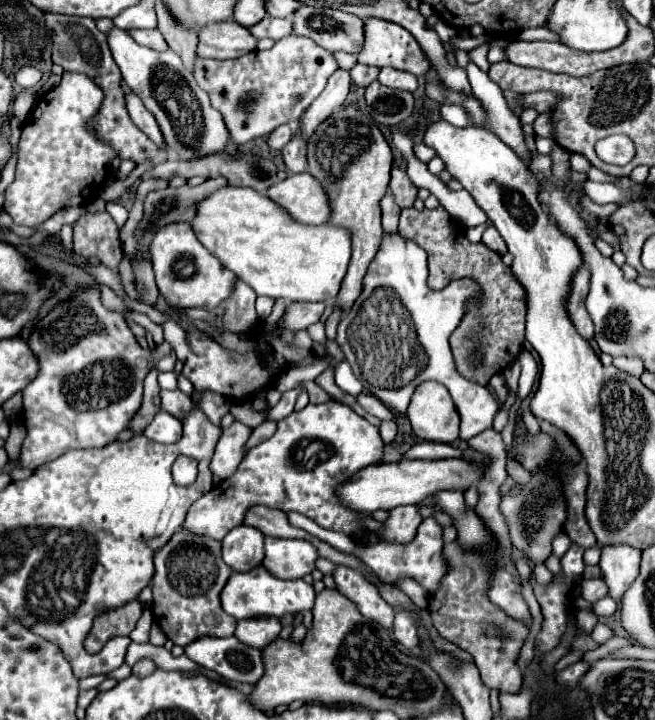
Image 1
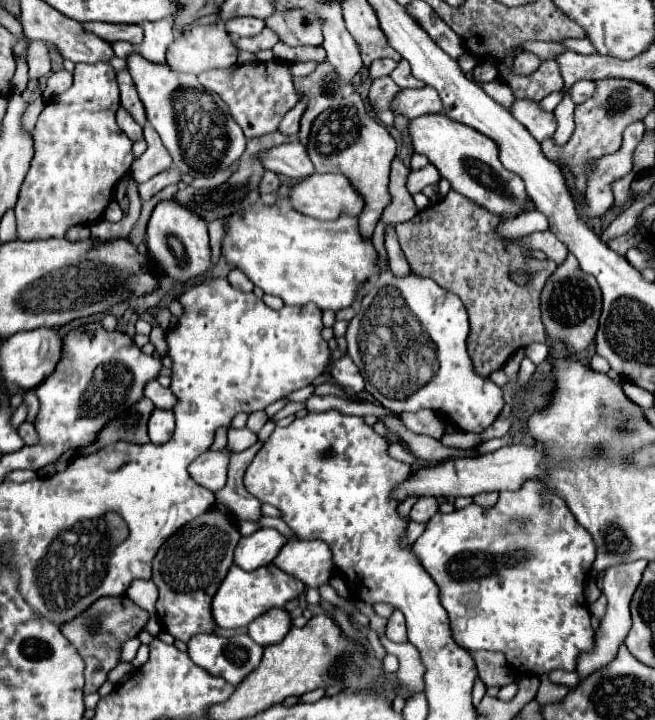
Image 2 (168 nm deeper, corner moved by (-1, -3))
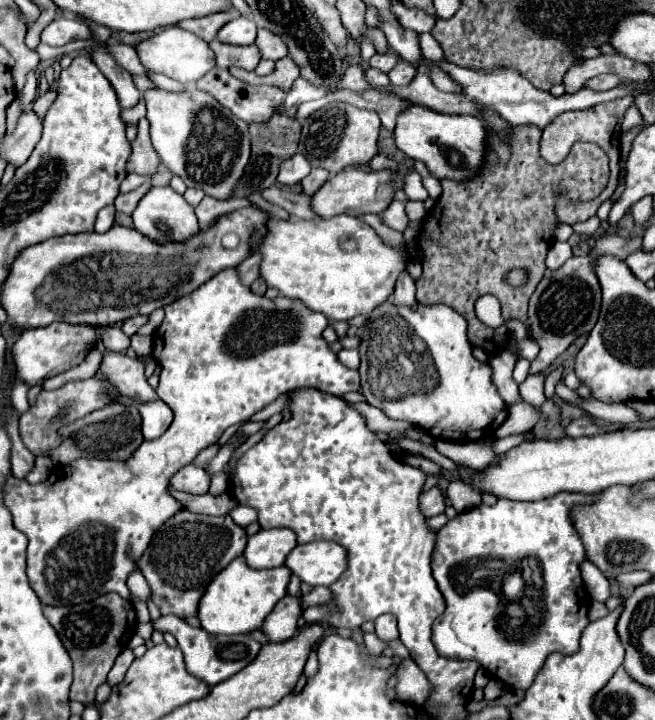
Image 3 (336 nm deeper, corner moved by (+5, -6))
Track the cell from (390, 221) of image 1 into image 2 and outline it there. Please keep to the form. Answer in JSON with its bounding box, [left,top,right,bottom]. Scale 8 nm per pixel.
[384,225,410,275]

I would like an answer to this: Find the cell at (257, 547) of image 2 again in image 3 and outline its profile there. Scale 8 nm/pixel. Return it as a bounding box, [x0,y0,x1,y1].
[244,528,296,568]

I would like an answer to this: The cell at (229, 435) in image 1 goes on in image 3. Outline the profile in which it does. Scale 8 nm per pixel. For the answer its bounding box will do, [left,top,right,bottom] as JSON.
[170,464,210,494]

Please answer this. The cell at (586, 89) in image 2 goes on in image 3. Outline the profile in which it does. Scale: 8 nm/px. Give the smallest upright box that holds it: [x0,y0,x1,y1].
[586,74,620,90]

